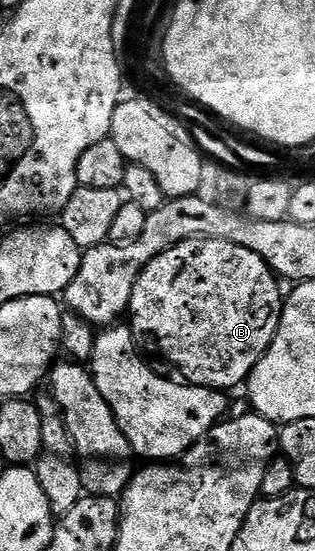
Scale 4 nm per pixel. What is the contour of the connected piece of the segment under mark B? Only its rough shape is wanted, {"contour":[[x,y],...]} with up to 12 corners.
{"contour":[[196,237],[127,314],[188,384],[244,386],[283,292],[262,257]]}

